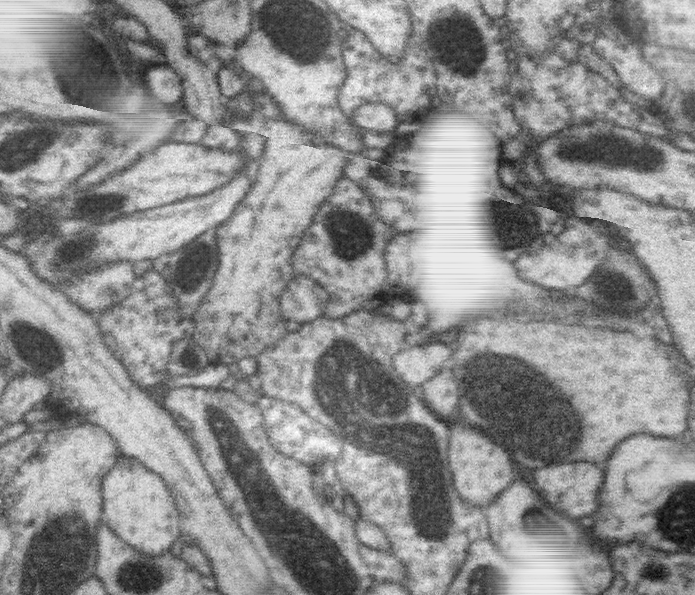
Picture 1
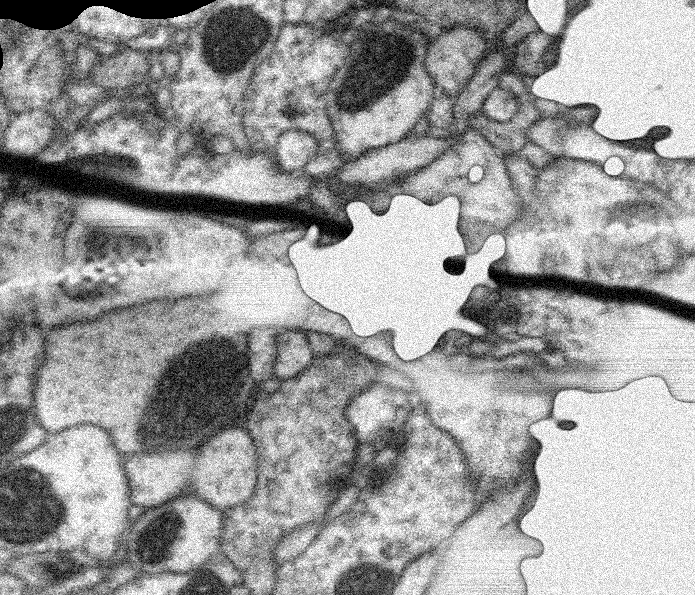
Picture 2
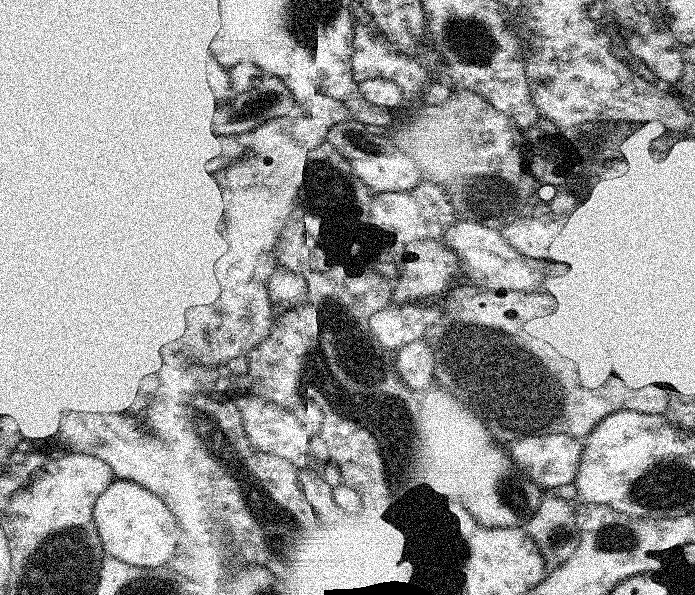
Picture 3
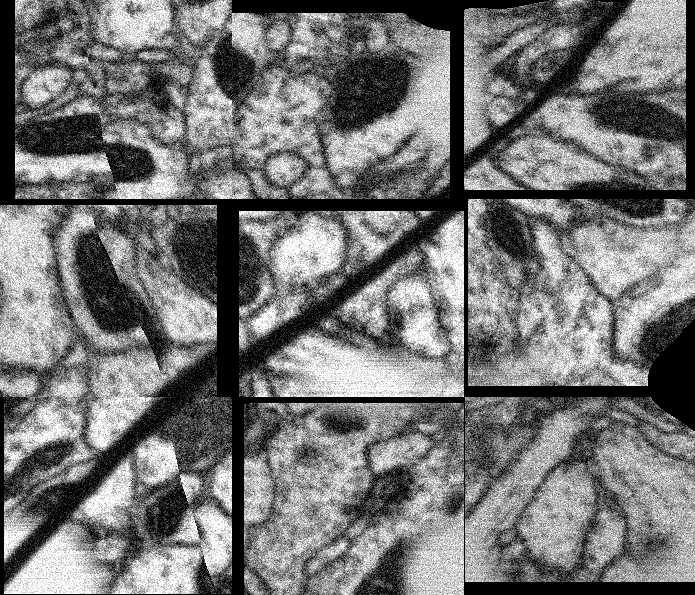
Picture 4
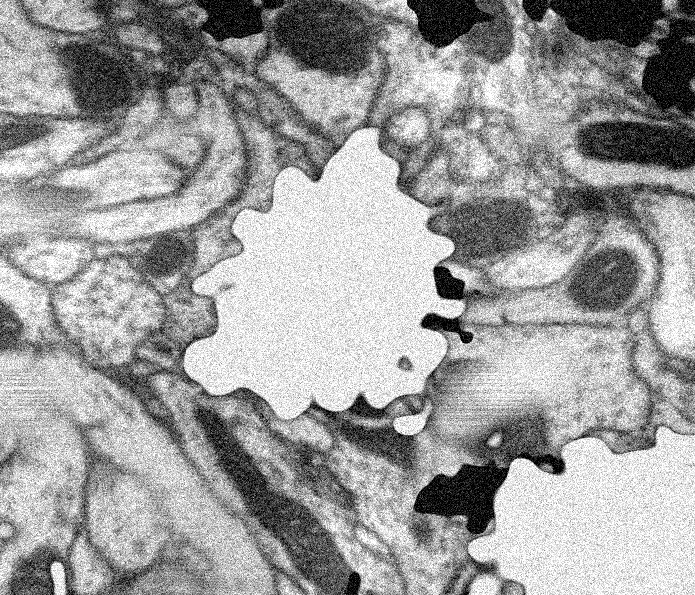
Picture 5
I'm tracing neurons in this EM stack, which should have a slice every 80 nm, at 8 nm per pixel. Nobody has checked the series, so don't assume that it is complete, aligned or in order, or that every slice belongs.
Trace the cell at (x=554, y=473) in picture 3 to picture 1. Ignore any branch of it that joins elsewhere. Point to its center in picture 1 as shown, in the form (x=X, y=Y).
(x=571, y=490)

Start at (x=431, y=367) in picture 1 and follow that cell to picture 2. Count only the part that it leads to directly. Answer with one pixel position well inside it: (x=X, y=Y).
(x=293, y=354)

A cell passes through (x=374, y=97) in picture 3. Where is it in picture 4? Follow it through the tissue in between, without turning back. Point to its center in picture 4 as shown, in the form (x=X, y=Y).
(x=283, y=169)

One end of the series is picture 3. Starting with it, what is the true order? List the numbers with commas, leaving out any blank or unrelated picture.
3, 1, 5, 4, 2

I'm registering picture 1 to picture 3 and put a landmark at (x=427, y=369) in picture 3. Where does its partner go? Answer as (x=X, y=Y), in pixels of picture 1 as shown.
(x=453, y=401)

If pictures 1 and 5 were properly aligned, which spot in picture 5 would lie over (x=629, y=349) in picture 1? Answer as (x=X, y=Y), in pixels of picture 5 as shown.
(x=602, y=342)

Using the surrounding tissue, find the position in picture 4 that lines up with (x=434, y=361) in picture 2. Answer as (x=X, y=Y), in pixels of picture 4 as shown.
(x=452, y=409)

